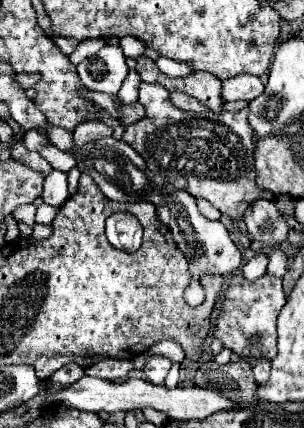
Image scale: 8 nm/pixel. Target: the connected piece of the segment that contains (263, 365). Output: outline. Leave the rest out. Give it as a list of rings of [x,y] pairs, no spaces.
[[[258,360],[258,362],[254,364],[256,384],[266,384],[266,382],[268,382],[268,376],[270,376],[270,362],[268,362],[268,360]]]

